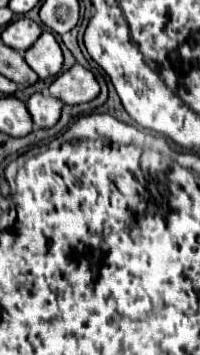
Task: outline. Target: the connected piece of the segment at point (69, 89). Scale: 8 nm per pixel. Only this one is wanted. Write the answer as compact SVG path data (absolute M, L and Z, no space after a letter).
M75 64L51 82L49 94L59 98L63 104L85 104L99 94L99 84L87 68Z

